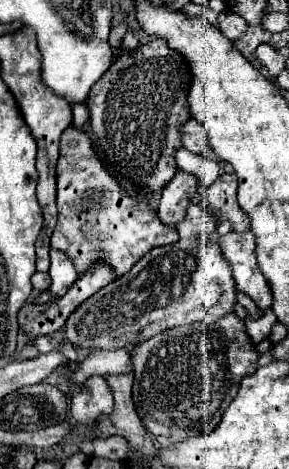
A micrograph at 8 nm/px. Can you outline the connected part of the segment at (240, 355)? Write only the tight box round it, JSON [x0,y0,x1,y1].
[132,312,260,448]

